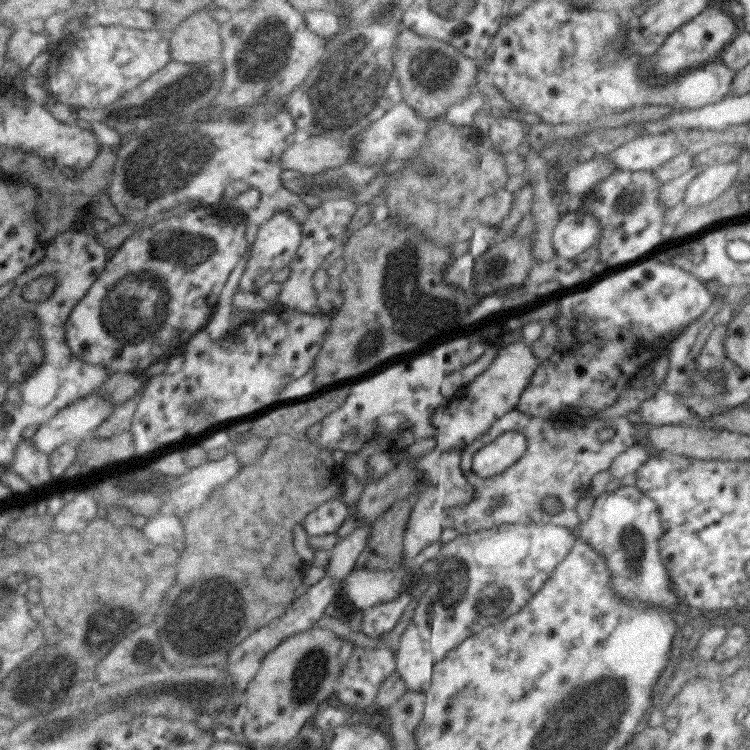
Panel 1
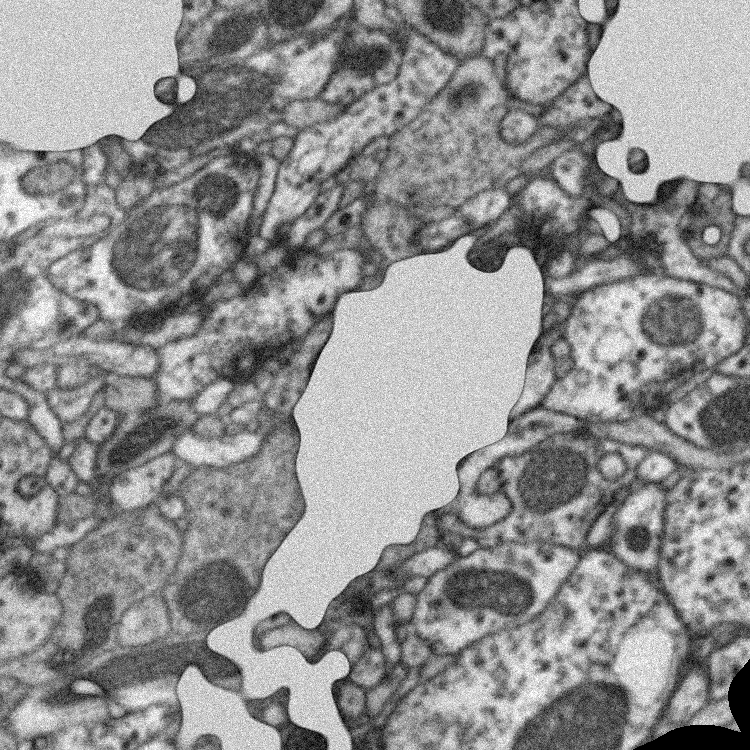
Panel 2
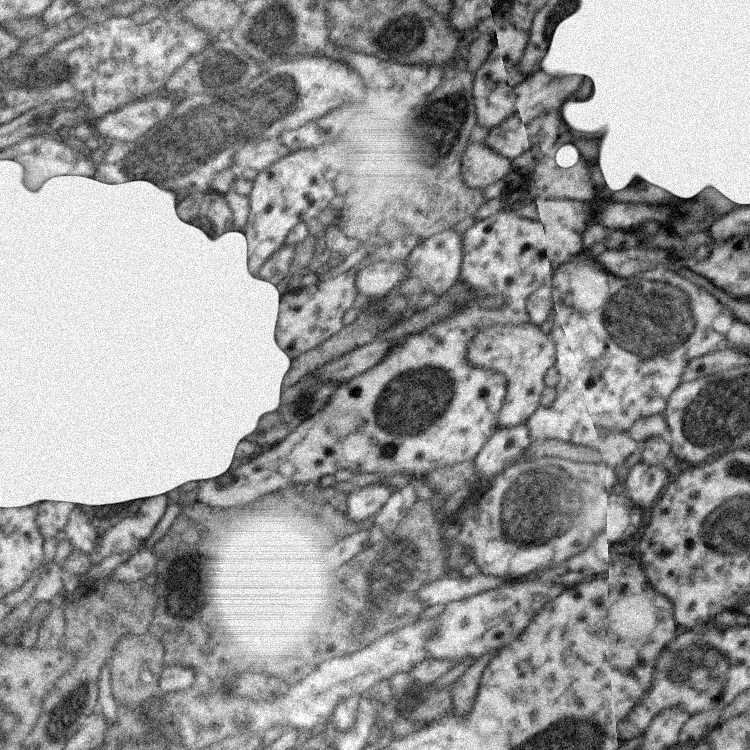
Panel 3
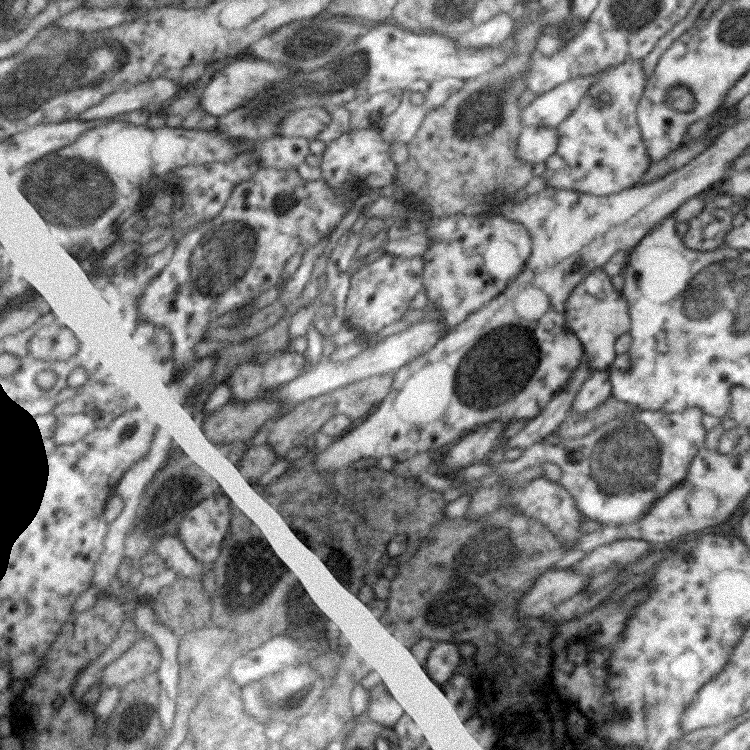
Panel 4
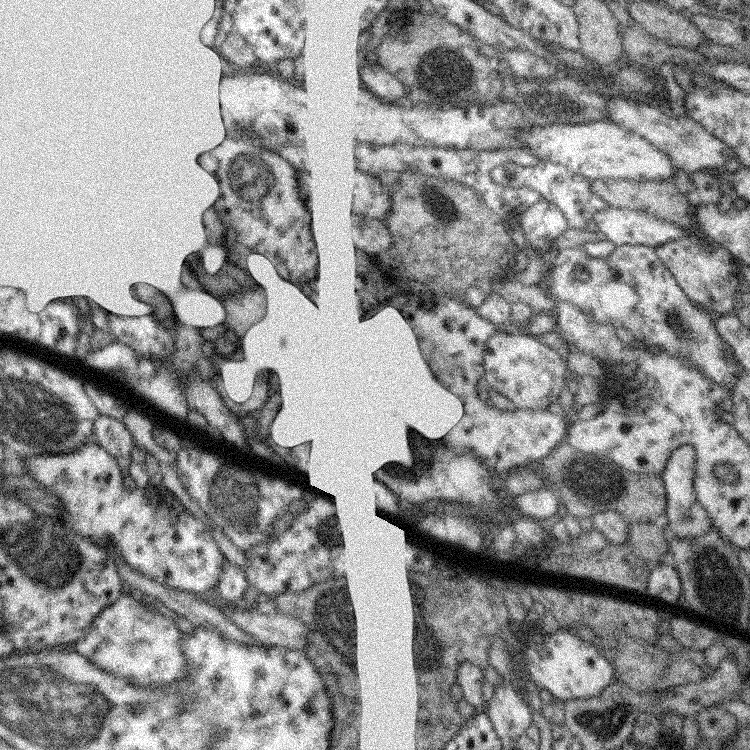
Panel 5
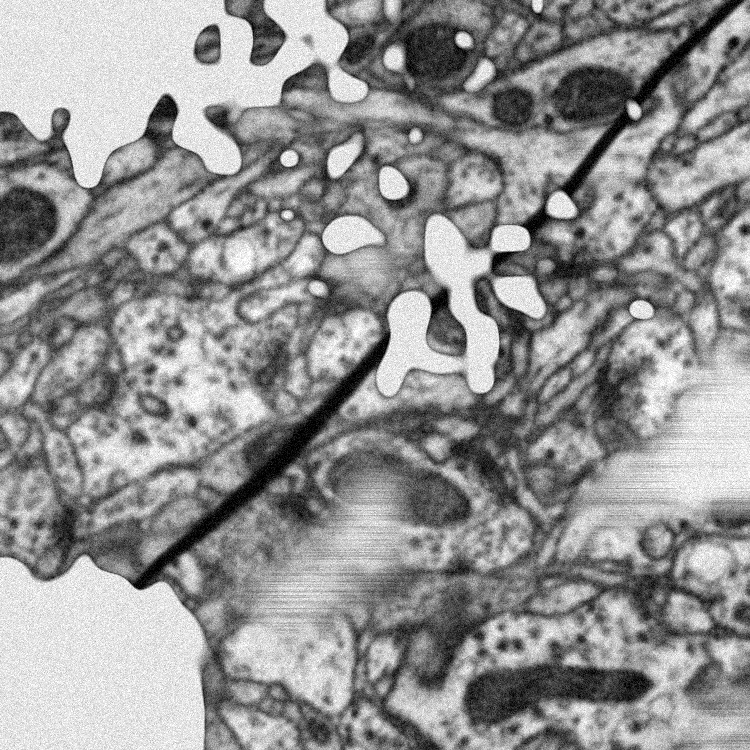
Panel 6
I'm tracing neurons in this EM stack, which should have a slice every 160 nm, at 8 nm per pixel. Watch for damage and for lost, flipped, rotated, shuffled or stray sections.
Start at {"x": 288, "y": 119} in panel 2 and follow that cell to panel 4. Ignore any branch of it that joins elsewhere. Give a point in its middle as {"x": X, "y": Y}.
{"x": 308, "y": 124}

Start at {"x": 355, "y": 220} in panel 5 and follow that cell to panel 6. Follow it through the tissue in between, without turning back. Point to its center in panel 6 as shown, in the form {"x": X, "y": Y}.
{"x": 466, "y": 225}

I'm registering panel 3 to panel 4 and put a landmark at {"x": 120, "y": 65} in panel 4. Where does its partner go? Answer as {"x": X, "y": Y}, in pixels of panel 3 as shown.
{"x": 53, "y": 84}

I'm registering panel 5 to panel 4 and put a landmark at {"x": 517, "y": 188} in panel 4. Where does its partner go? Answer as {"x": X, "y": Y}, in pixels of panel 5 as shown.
{"x": 371, "y": 265}

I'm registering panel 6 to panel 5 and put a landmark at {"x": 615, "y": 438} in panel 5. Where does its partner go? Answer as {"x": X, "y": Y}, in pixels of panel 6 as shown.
{"x": 247, "y": 411}

